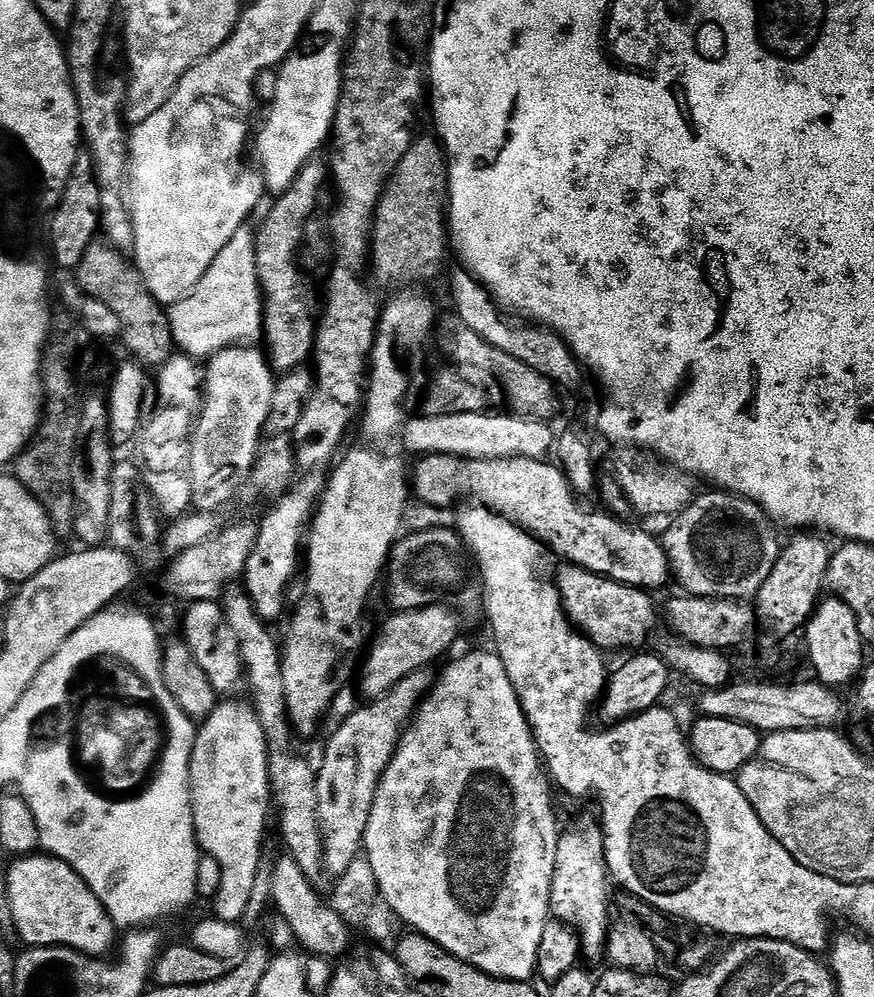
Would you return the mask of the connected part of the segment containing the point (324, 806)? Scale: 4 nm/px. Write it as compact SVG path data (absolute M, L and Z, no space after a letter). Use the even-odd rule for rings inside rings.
M420 668L402 678L380 700L365 703L365 708L350 713L324 748L324 761L318 764L316 774L316 790L324 867L333 872L333 877L339 878L350 862L361 855L366 822L370 822L380 779L386 766L390 766L400 737L415 716L420 701L432 690L434 676L430 673L428 668Z

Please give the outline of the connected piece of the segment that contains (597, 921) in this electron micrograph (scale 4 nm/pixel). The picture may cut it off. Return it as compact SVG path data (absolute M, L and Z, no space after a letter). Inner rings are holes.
M586 814L578 817L561 833L554 858L554 882L550 882L551 915L575 929L580 937L580 950L584 960L596 960L605 955L610 931L610 873L605 857L604 830L601 821L594 814L593 816Z

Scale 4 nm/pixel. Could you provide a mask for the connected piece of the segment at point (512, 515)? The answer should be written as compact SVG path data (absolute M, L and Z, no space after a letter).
M425 455L421 459L416 473L411 473L410 480L414 485L414 496L432 508L448 508L459 496L480 496L479 503L491 508L499 516L517 524L524 531L535 536L545 549L557 552L569 565L585 568L599 576L622 582L631 588L653 590L660 588L670 580L668 556L664 553L663 543L640 528L631 528L623 524L621 517L607 511L591 512L585 501L573 492L570 482L564 477L555 463L548 464L547 459L531 460L525 456L508 456L504 460L475 460L452 455Z

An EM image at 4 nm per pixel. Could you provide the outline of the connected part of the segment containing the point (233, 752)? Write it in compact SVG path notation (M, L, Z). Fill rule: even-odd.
M232 698L217 703L215 710L199 725L196 741L192 743L188 786L192 789L192 821L196 827L196 842L205 856L218 860L221 867L221 886L210 900L215 919L227 924L240 924L250 906L256 881L261 879L260 851L264 848L264 827L270 812L270 785L268 782L268 747L264 731L251 703L235 704Z

